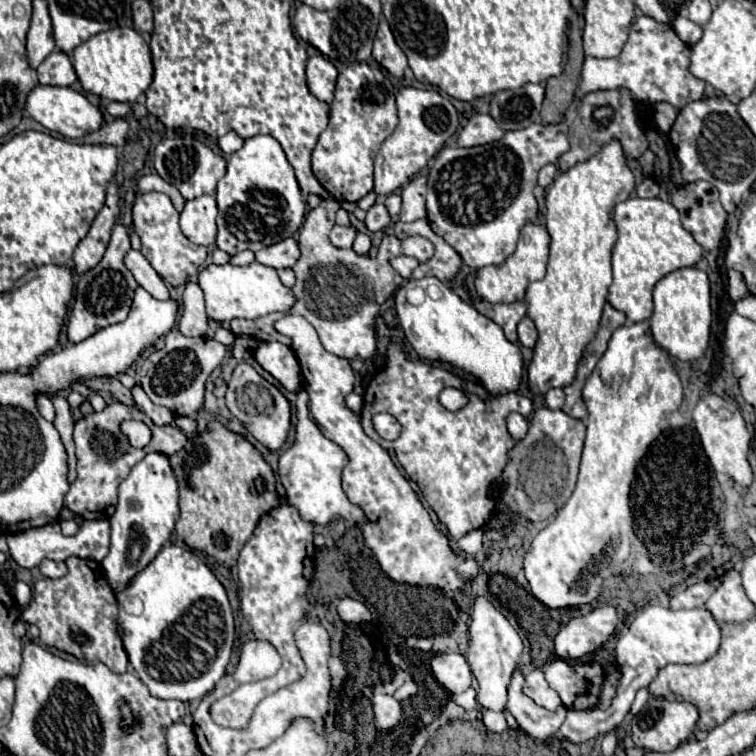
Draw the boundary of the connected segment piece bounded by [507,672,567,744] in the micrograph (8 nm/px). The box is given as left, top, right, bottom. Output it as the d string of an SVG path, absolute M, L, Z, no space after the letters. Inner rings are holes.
M515 672L511 686L509 686L509 712L515 716L515 720L519 722L519 728L523 728L529 736L533 736L535 740L553 744L553 736L559 732L567 708L561 706L555 712L549 712L541 706L537 706L531 698L527 698L521 692L523 686L523 674Z

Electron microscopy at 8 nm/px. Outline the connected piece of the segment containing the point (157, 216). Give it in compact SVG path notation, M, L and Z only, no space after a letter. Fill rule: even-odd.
M147 192L137 198L133 206L133 222L135 230L141 238L141 254L149 260L149 264L157 270L157 274L163 278L165 284L171 286L183 286L191 274L197 272L197 268L203 266L207 258L207 248L191 244L187 236L183 236L179 228L179 212L175 210L171 198L163 192Z

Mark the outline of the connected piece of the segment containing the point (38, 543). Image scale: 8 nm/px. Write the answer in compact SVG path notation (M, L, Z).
M85 520L75 536L63 536L57 530L57 522L53 522L41 528L29 528L17 534L9 534L7 544L9 544L11 558L23 568L35 568L45 558L67 560L69 556L79 556L79 558L101 562L109 552L109 520Z

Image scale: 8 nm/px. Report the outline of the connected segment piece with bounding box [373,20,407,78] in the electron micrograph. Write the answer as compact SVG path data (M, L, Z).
M385 20L379 22L375 44L373 44L373 58L393 76L403 76L407 70L407 56L403 50L395 44L395 38L389 24Z

